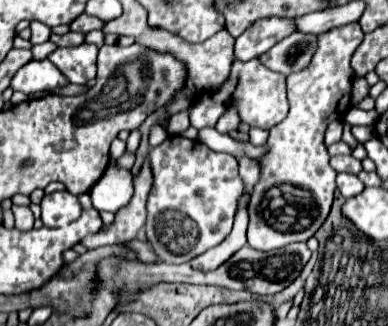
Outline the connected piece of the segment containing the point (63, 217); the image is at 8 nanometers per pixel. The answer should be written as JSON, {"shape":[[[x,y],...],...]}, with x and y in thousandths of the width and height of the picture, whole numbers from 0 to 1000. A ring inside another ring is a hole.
{"shape":[[[134,589],[119,595],[103,620],[108,632],[108,681],[124,699],[149,699],[149,693],[170,693],[180,681],[191,681],[206,650],[211,650],[211,626],[196,601],[186,601],[180,589]]]}

